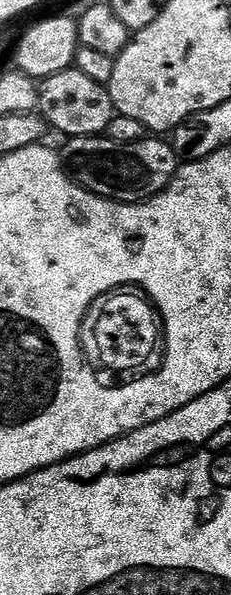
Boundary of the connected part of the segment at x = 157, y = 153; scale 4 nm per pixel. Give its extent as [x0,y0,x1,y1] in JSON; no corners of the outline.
[61,135,181,204]

